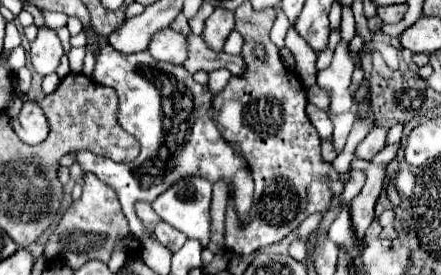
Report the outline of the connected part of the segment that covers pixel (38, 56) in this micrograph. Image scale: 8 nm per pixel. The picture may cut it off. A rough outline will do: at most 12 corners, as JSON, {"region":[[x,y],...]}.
{"region":[[38,28],[30,62],[42,76],[54,72],[64,50],[56,30]]}

